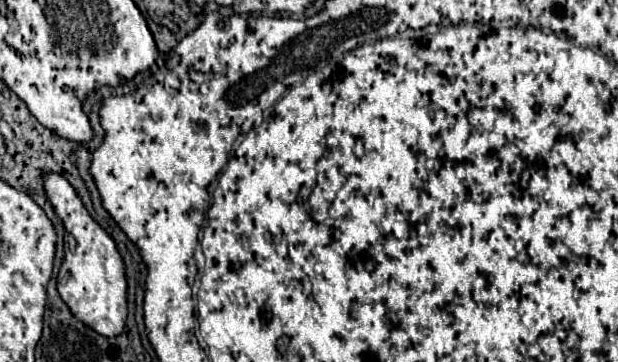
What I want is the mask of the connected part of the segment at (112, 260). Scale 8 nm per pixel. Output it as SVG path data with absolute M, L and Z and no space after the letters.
M45 174L45 192L63 220L69 236L75 238L75 252L67 250L57 278L57 290L69 310L95 332L111 338L119 336L127 320L127 278L125 264L115 240L91 218L75 188L59 174Z

